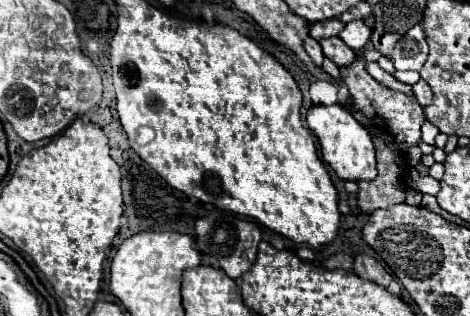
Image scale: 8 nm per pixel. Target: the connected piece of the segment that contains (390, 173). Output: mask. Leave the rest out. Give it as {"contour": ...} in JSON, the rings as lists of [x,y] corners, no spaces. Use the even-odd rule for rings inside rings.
{"contour":[[[357,55],[353,65],[345,65],[345,69],[341,69],[341,83],[345,83],[345,87],[349,89],[349,105],[363,115],[369,127],[369,133],[373,133],[375,137],[379,173],[373,181],[357,181],[359,185],[357,205],[363,213],[373,213],[379,207],[389,207],[393,203],[405,203],[409,149],[421,143],[421,125],[425,123],[425,113],[423,113],[423,107],[415,99],[375,81],[367,73],[365,65],[367,61],[361,55]]]}

